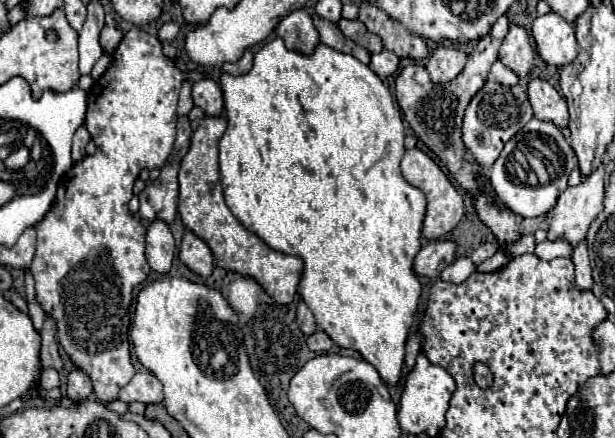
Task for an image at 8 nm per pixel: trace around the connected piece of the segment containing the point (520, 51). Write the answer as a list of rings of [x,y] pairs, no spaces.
[[[517,23],[509,25],[509,33],[503,39],[501,49],[499,49],[499,59],[503,61],[503,65],[513,69],[519,77],[523,77],[531,71],[535,51],[529,43],[529,35],[527,35],[525,27],[521,27]]]

